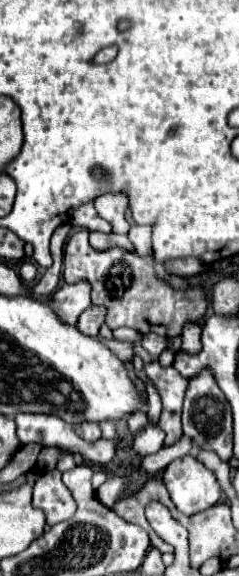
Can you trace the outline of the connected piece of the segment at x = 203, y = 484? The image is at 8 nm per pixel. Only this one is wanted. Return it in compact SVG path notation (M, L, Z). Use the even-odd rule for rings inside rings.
M193 455L169 463L163 469L163 483L175 507L185 515L195 515L215 505L221 497L215 475Z

